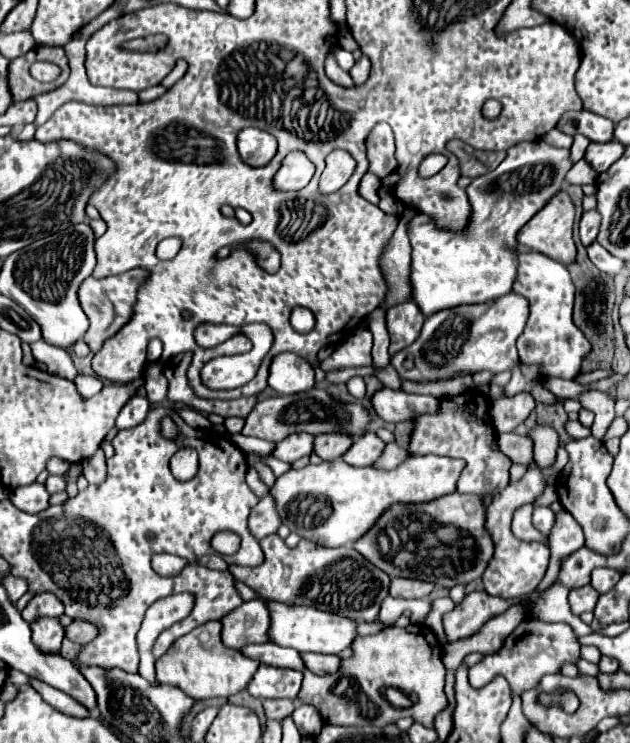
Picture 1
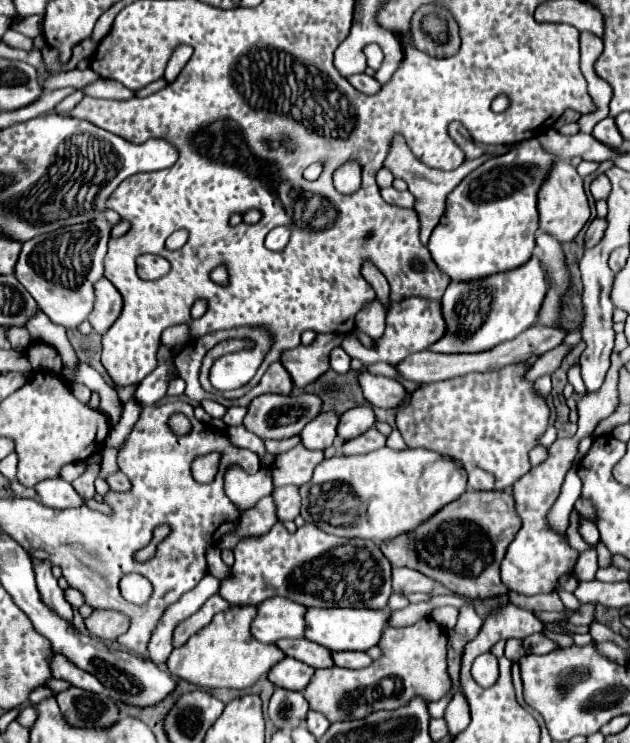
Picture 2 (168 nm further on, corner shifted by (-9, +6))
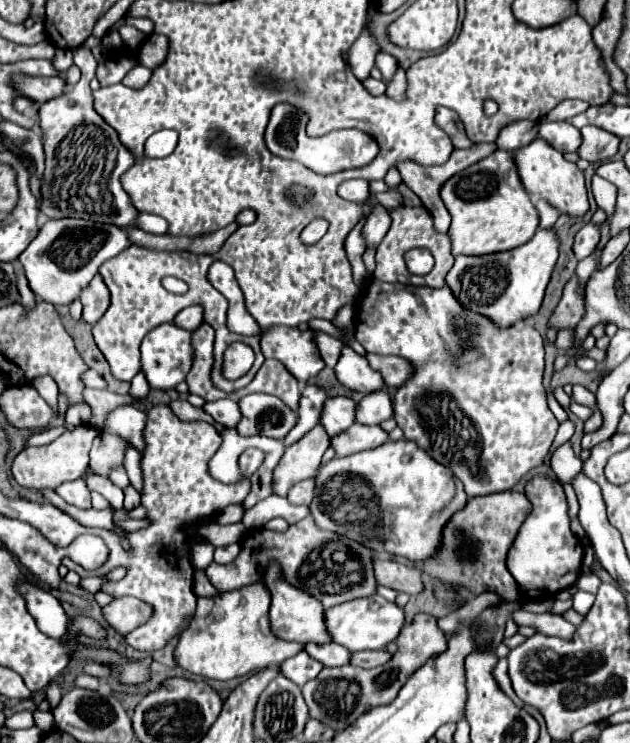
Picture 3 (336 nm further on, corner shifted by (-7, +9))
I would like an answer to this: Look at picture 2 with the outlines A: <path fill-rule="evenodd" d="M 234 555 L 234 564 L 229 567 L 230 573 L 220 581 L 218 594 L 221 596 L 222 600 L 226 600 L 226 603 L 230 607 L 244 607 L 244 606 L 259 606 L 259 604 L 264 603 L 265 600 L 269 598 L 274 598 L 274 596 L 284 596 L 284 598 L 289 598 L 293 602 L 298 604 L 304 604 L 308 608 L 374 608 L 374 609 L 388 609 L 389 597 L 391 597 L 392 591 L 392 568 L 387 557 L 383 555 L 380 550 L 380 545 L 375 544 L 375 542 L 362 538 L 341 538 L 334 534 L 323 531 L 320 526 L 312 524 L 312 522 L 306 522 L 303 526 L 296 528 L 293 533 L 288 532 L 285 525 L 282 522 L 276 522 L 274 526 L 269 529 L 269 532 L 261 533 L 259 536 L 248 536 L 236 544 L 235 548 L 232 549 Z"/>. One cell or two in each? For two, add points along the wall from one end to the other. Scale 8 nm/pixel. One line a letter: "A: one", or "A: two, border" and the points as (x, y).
A: one

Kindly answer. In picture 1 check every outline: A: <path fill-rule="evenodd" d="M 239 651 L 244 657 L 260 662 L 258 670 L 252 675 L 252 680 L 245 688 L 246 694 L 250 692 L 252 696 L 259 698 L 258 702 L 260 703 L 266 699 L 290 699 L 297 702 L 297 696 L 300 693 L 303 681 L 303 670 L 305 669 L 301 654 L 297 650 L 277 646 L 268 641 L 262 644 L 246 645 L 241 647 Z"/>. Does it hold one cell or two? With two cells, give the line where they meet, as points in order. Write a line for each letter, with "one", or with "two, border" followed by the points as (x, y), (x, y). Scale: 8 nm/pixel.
A: two, border (260, 664), (266, 663), (276, 667), (300, 669), (302, 671)

